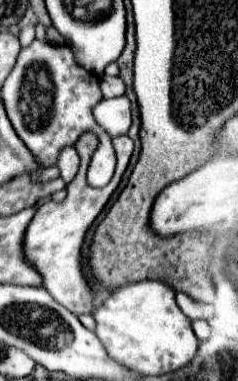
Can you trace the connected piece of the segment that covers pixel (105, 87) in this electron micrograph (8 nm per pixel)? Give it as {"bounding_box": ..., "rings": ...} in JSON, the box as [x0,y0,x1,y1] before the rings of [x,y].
{"bounding_box":[100,75,126,97],"rings":[[[106,75],[100,79],[100,89],[104,97],[120,97],[126,91],[124,81],[120,77],[106,77]]]}

